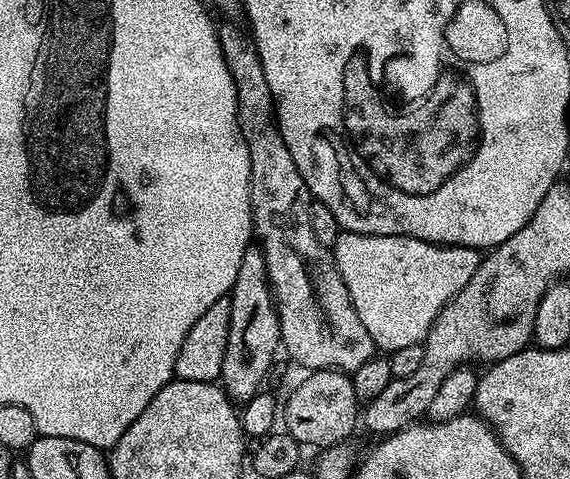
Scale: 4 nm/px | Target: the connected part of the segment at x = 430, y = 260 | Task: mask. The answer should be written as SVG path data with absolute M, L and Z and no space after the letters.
M339 233L332 248L334 263L348 288L348 296L360 316L360 324L368 328L375 347L382 352L408 348L408 344L425 343L436 316L476 276L483 255L467 246L438 246L435 242L416 240L409 236L376 236L375 234Z

